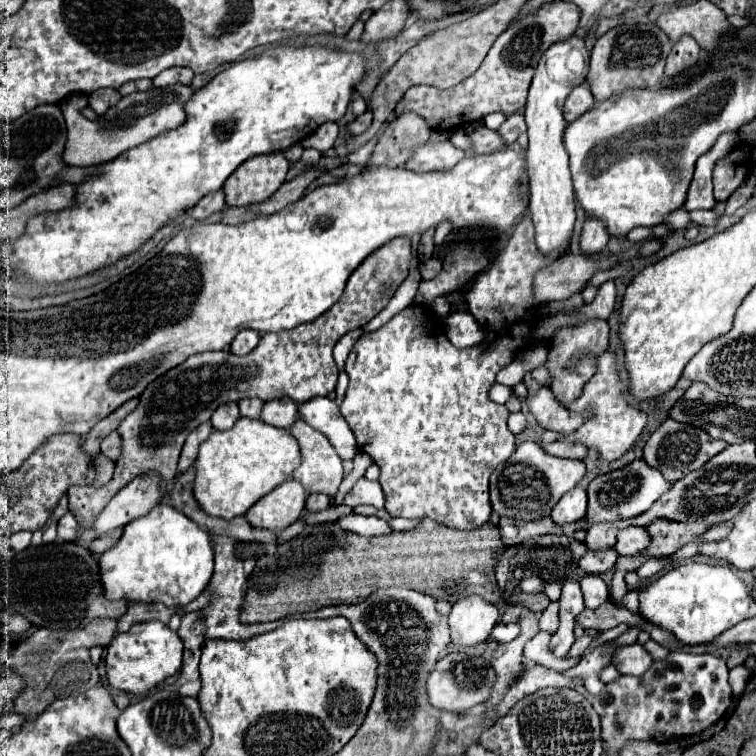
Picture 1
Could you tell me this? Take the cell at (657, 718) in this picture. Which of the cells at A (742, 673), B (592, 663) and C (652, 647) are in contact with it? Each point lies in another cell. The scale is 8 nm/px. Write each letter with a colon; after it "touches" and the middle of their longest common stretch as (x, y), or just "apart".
A: touches (729, 685)
B: touches (600, 692)
C: touches (664, 658)

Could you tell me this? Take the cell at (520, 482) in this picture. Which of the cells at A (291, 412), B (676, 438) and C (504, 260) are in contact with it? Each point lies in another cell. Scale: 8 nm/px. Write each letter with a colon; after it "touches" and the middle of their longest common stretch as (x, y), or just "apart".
A: apart
B: apart
C: touches (491, 475)

